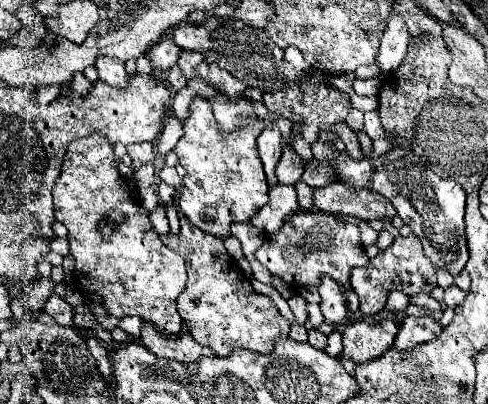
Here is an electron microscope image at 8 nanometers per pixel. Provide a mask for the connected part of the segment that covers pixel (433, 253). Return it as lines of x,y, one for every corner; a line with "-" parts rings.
327,142
327,146
335,150
335,160
333,162
321,160
319,164
331,168
337,180
347,188
367,188
389,198
403,224
407,224
413,230
413,234
423,242
425,256
431,260
431,264
437,270
439,268
449,270
451,276
457,278
469,258
465,224
463,224
465,214
463,188
455,180
439,178
429,166
421,162
419,156
415,156
409,150
393,148
379,158
353,160
347,152
339,152
333,142

